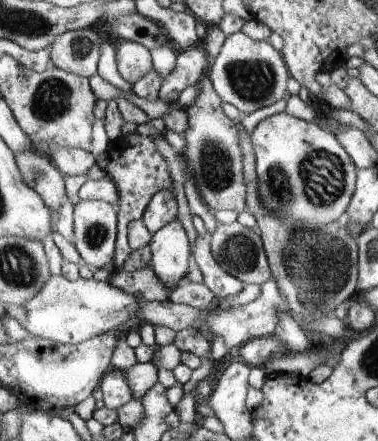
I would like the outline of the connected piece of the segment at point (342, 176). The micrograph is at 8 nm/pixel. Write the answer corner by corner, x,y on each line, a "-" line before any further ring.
281,112
261,120
251,134
255,148
259,192
265,208
279,216
286,225
323,227
332,224
346,212
351,203
356,183
356,168
345,150
337,143
333,133
321,130
317,125
298,120

